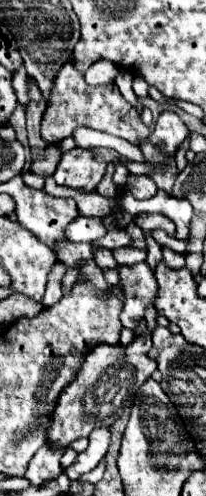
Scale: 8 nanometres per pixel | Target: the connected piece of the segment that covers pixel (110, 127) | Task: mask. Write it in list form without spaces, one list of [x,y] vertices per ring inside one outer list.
[[[65,63],[53,83],[51,103],[41,121],[41,137],[47,143],[59,143],[67,137],[73,137],[73,133],[79,127],[89,127],[95,131],[103,131],[103,133],[127,139],[133,145],[141,145],[143,139],[129,137],[129,125],[123,121],[123,117],[129,113],[129,109],[131,109],[131,105],[121,97],[119,89],[113,83],[91,87],[85,83],[83,75],[71,63]]]

